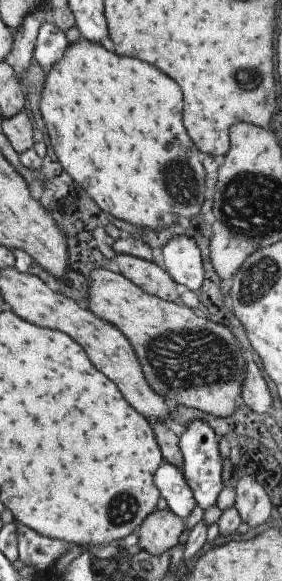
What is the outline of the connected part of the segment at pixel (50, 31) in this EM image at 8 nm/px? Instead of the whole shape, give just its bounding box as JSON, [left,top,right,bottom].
[32,19,66,74]

